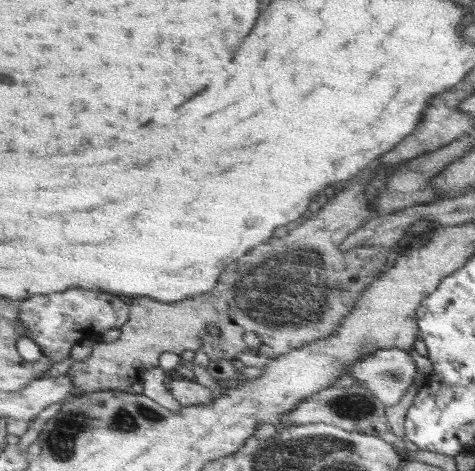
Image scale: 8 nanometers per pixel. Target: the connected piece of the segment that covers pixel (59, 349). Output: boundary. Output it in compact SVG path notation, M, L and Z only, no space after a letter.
M70 289L46 296L30 297L20 302L20 307L21 323L29 330L29 338L54 362L73 359L74 347L84 340L97 338L112 328L122 329L133 312L130 304L119 298L119 295L98 289Z

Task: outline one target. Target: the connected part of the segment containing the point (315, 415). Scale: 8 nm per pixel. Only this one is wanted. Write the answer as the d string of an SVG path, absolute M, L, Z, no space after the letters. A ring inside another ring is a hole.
M353 385L351 388L336 388L330 386L320 393L308 397L308 400L302 402L292 414L285 418L285 425L304 425L309 423L324 422L336 426L348 432L363 432L372 436L382 437L390 446L398 446L398 449L405 449L401 437L390 435L388 420L385 416L385 407L370 393L366 388Z

